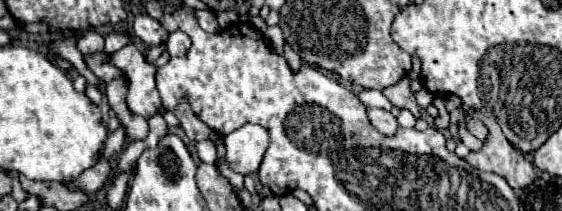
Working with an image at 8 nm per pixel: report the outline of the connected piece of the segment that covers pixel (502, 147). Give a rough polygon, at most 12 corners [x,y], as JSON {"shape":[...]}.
{"shape":[[480,110],[488,128],[480,150],[464,160],[502,176],[514,190],[536,178],[532,162]]}

